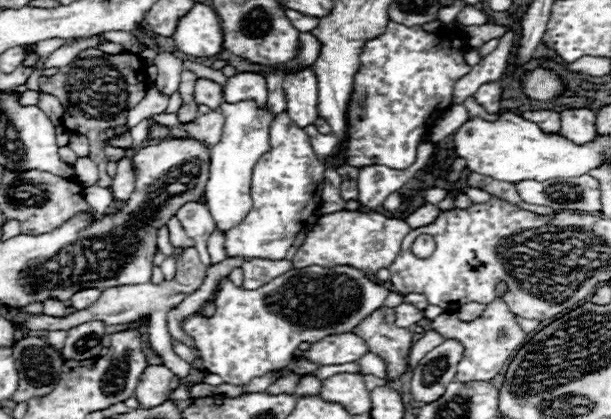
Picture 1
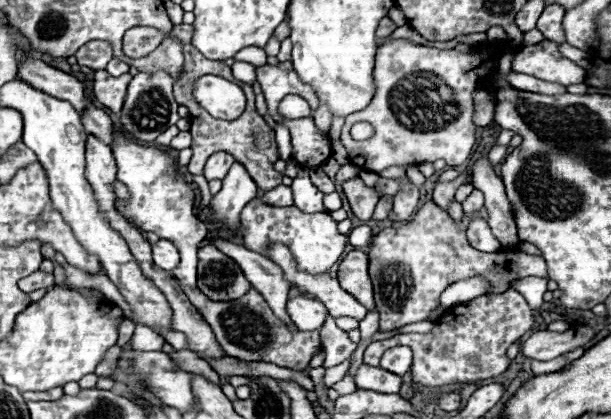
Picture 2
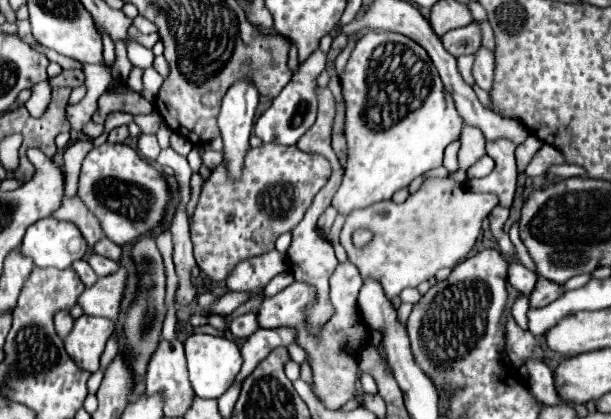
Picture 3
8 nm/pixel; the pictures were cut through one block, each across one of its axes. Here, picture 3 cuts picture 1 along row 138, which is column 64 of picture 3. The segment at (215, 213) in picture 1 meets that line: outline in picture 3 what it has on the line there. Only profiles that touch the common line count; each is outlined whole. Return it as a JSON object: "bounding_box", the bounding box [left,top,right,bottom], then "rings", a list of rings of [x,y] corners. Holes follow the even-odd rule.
{"bounding_box":[22,216,88,270],"rings":[[[48,216],[48,218],[38,220],[36,224],[32,224],[26,230],[26,236],[24,236],[24,242],[22,242],[22,254],[30,256],[34,260],[34,264],[40,266],[40,268],[52,266],[52,268],[64,270],[64,268],[72,266],[74,260],[80,260],[86,254],[86,250],[88,250],[88,244],[82,238],[76,224],[64,222],[64,220],[60,222],[54,216]]]}

